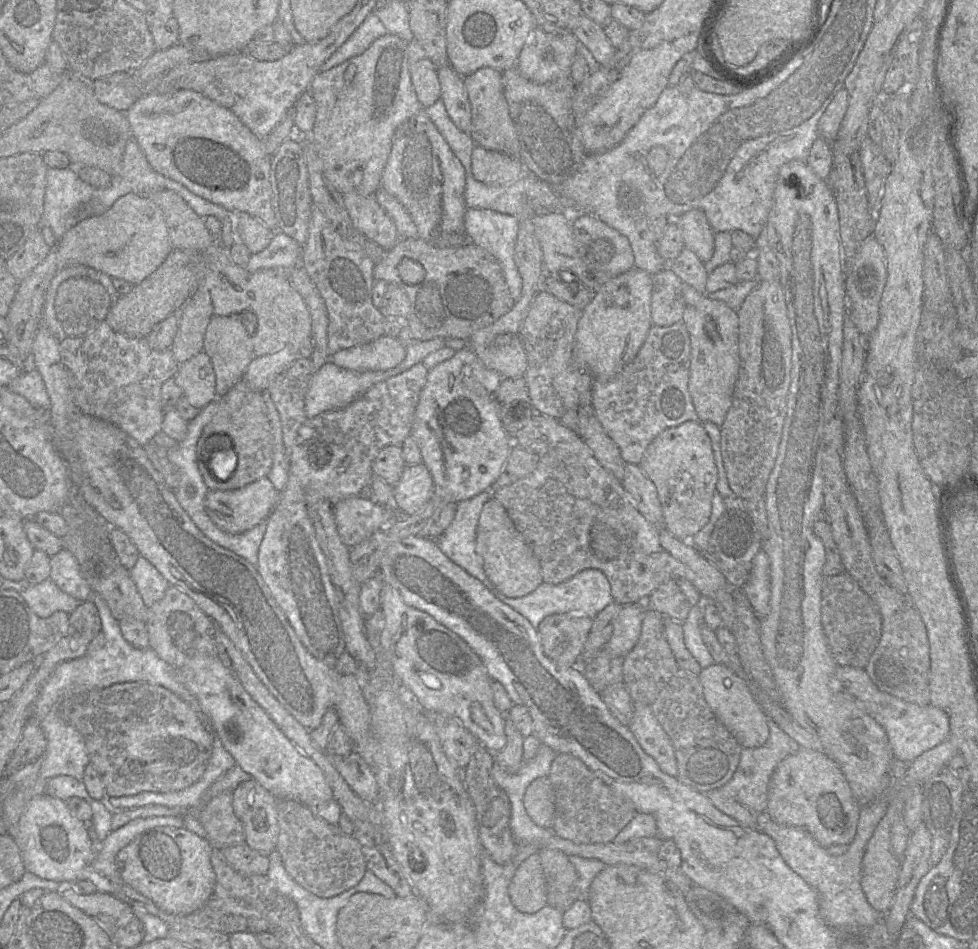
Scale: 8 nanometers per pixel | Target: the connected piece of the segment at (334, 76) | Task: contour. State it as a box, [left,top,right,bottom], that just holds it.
[308,33,424,196]

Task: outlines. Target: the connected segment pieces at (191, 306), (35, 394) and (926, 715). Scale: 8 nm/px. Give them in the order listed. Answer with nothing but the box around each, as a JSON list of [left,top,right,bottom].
[[140,190,313,365],[7,369,49,410],[834,665,949,763]]

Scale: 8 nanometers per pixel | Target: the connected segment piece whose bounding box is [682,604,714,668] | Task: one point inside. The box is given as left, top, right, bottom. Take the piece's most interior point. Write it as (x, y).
(691, 626)

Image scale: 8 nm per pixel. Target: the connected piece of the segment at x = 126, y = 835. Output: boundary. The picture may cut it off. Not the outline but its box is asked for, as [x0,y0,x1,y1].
[93,816,183,882]

